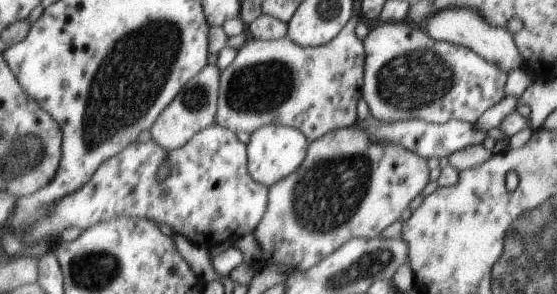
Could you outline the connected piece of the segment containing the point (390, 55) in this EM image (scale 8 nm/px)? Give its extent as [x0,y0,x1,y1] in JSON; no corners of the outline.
[362,22,508,124]

